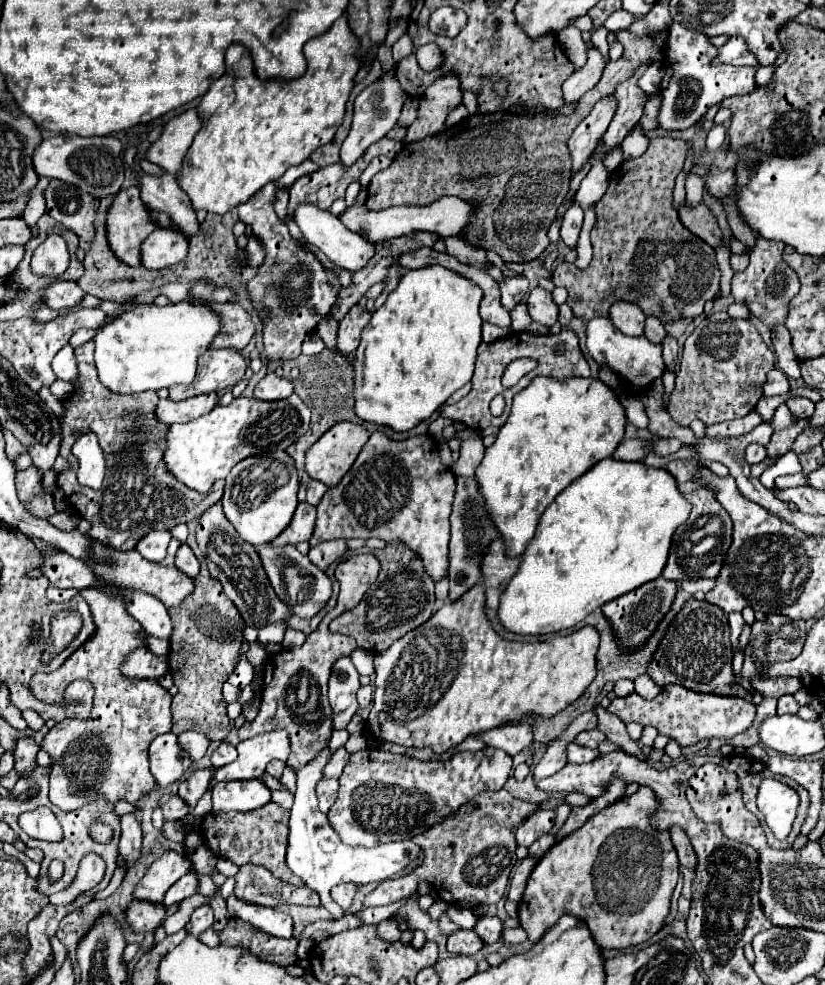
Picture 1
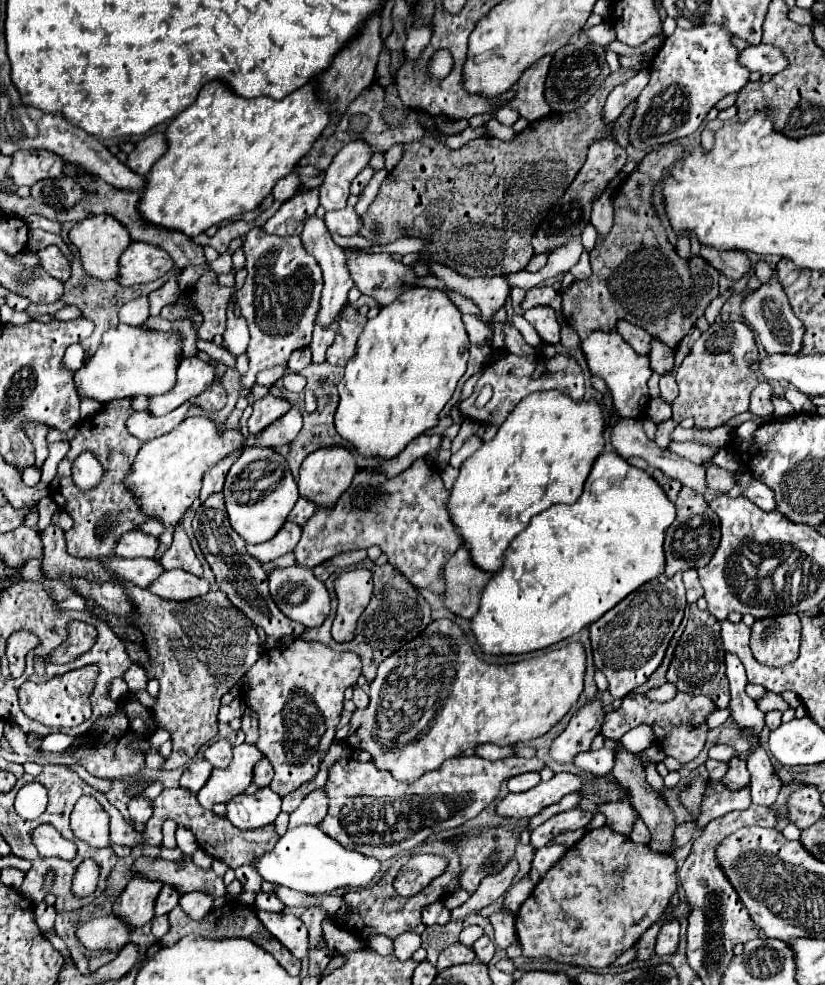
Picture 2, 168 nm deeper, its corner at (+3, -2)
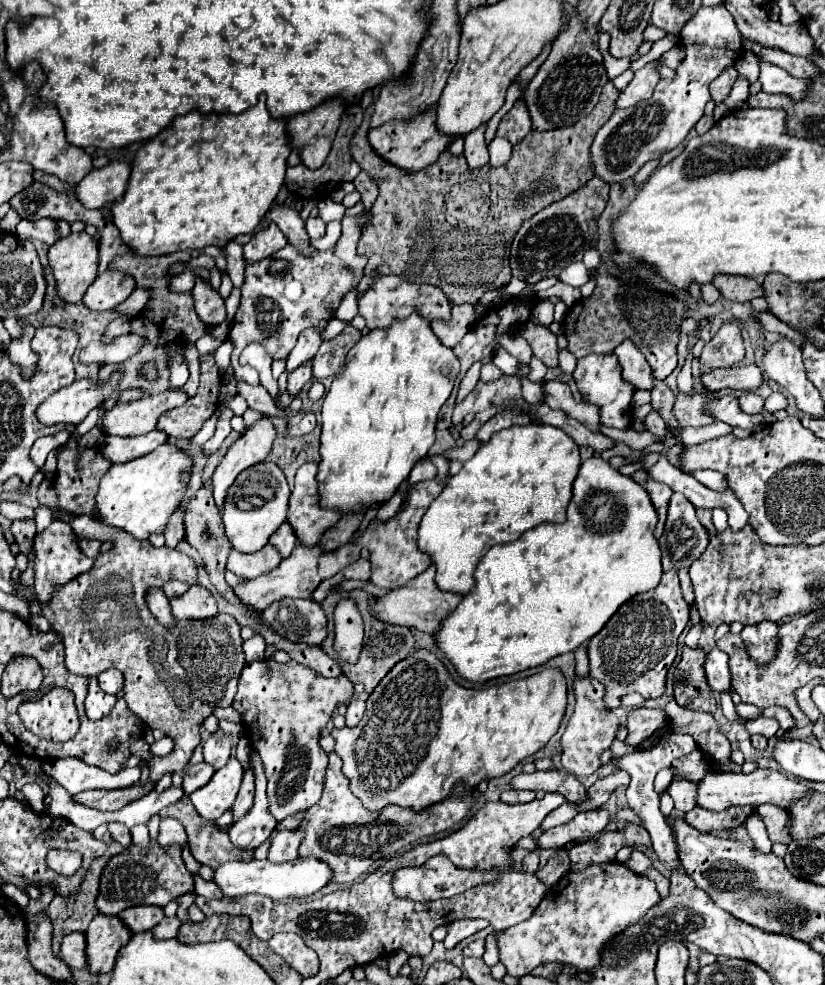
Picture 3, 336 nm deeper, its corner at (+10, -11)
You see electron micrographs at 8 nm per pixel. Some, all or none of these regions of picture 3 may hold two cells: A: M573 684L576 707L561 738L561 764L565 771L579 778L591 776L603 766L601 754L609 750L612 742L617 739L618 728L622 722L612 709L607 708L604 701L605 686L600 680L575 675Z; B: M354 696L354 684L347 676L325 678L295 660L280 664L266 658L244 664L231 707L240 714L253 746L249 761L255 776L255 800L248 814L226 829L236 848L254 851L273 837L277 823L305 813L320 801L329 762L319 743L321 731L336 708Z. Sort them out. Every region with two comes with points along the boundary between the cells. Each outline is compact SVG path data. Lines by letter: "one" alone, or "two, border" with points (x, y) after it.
A: one
B: two, border (253, 751), (256, 752), (263, 764), (266, 778), (267, 809), (276, 823)

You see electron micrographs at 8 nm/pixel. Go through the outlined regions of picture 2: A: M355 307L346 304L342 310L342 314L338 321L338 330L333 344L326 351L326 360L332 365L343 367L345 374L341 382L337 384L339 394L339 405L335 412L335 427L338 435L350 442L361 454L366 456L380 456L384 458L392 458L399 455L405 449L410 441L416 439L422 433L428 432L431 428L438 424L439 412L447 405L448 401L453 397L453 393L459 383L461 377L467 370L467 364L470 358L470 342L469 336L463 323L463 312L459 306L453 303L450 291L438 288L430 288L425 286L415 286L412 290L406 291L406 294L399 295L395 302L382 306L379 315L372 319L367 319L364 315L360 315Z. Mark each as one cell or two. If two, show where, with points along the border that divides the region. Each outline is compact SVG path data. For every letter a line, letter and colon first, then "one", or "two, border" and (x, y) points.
A: two, border (368, 319), (358, 335), (352, 356), (343, 367)

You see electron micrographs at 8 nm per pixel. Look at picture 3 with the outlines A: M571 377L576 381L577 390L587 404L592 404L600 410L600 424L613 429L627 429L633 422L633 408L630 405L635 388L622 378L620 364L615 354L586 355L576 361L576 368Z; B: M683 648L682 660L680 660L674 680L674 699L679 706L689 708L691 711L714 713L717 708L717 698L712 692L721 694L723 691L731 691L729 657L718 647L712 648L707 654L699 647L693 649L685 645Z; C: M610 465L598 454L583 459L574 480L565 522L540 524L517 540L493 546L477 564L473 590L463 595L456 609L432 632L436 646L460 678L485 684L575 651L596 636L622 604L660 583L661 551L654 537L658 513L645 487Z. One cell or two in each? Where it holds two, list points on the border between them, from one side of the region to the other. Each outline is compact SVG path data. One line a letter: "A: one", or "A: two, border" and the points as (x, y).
A: one
B: two, border (706, 654), (703, 661), (703, 672), (709, 687), (713, 691)
C: one

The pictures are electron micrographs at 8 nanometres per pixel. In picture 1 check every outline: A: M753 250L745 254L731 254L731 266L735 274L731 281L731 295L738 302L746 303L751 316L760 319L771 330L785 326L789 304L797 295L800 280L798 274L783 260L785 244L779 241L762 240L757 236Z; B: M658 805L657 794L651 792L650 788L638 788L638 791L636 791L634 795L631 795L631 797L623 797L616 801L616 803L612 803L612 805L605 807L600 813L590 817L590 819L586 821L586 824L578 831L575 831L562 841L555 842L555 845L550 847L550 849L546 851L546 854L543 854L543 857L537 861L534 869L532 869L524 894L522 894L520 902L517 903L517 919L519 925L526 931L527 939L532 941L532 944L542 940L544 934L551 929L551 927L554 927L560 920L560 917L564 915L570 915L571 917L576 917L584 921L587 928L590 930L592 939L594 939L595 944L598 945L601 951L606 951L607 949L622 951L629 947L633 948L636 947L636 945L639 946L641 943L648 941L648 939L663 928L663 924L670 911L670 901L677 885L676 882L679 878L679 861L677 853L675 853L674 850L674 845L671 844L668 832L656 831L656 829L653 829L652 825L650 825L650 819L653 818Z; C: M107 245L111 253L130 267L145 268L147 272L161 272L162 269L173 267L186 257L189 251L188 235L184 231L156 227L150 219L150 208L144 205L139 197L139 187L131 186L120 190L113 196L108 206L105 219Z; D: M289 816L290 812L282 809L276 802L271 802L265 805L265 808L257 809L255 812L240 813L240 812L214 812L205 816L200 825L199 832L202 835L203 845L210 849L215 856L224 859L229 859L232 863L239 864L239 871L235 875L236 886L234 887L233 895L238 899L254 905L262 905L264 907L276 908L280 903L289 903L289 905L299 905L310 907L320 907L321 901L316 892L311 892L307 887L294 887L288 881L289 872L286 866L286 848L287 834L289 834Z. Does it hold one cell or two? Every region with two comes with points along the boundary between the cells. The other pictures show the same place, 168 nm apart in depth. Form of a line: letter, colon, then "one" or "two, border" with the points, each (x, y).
A: two, border (749, 251), (746, 268), (735, 272)
B: one
C: two, border (156, 227), (143, 240), (138, 249), (138, 262), (140, 264)
D: two, border (240, 865), (242, 863), (257, 864), (266, 868), (283, 881)

